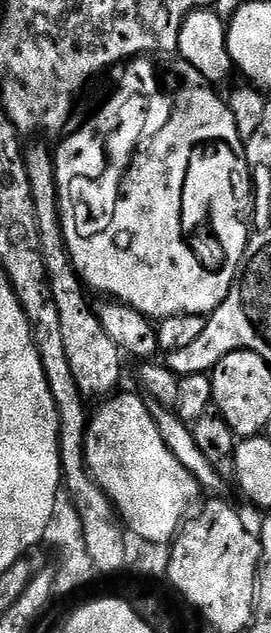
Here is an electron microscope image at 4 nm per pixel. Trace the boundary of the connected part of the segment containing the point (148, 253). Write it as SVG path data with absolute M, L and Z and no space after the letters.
M141 56L139 58L133 58L123 68L115 71L116 82L121 86L120 94L124 98L116 98L112 102L112 106L108 106L105 110L100 110L96 114L96 119L93 122L88 122L81 128L77 134L72 134L60 147L55 147L54 161L56 163L56 187L60 190L60 223L64 229L64 239L68 245L68 251L72 257L72 262L75 264L77 270L80 271L80 278L84 281L85 287L89 291L97 290L100 296L107 296L109 299L124 302L130 308L134 308L138 312L142 312L145 316L153 320L159 320L161 318L169 318L170 316L178 316L179 314L202 314L209 315L213 310L217 310L218 307L224 303L226 296L230 292L232 287L232 281L236 279L236 273L240 271L240 261L244 259L244 253L248 247L248 239L250 237L250 226L244 223L244 213L249 209L250 211L254 206L254 190L251 185L240 187L236 186L233 190L211 190L208 186L203 186L200 182L248 182L251 183L254 178L253 167L248 164L248 151L246 149L245 139L241 138L238 128L236 127L236 121L234 120L234 112L231 105L227 101L224 102L215 94L213 87L209 83L205 82L204 77L198 73L188 61L179 56Z

